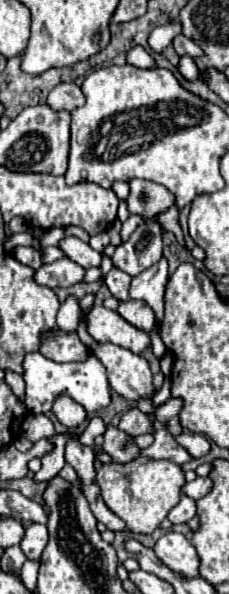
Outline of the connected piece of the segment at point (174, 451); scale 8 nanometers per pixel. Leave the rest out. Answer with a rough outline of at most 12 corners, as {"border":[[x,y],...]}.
{"border":[[154,417],[154,441],[140,455],[168,459],[178,465],[190,461],[184,447]]}

